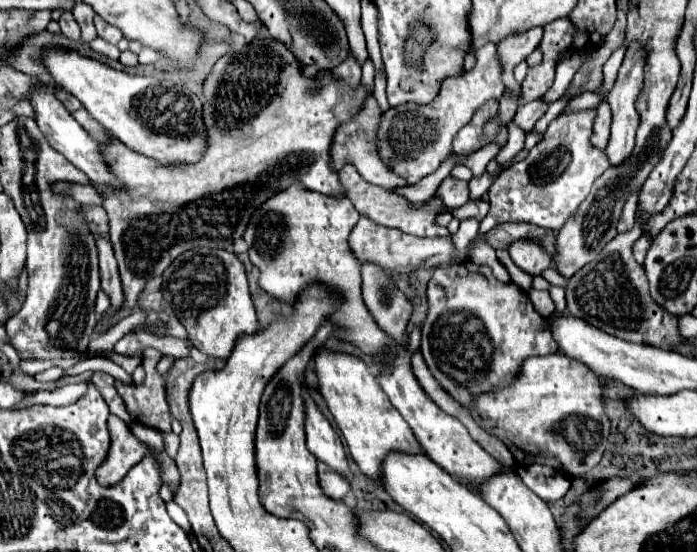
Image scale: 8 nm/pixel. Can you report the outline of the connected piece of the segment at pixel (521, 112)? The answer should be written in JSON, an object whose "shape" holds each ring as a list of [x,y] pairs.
{"shape":[[[530,101],[530,105],[518,107],[516,117],[514,117],[516,125],[524,131],[532,131],[534,123],[546,113],[546,107],[548,107],[548,103],[544,103],[544,101]]]}

